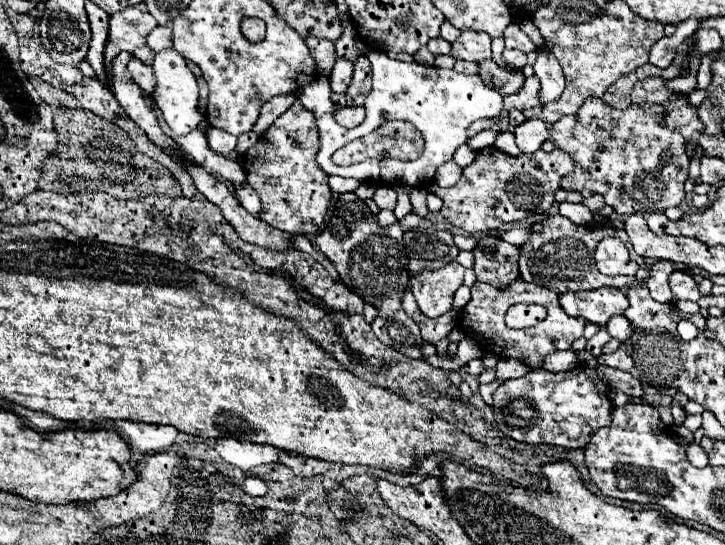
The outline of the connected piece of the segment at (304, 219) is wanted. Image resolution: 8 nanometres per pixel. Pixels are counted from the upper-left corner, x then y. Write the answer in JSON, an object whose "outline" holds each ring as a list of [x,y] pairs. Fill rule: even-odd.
{"outline":[[[296,99],[292,107],[280,115],[264,135],[260,135],[258,143],[246,151],[246,181],[256,189],[262,201],[258,217],[270,223],[274,229],[300,235],[310,235],[320,229],[332,203],[332,191],[328,185],[328,175],[316,163],[318,149],[320,139],[314,113],[302,107]]]}

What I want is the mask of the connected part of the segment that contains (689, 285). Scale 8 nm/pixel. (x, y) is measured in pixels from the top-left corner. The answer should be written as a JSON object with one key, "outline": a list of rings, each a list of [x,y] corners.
{"outline":[[[674,271],[672,273],[670,287],[672,287],[672,293],[676,295],[676,299],[690,299],[690,301],[700,299],[700,293],[698,293],[694,277],[684,273],[684,271]]]}

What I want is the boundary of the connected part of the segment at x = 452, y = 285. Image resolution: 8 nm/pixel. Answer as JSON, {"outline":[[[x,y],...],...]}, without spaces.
{"outline":[[[456,261],[442,269],[422,269],[410,279],[410,289],[416,297],[420,311],[426,317],[440,317],[452,309],[452,297],[464,283],[464,267]]]}

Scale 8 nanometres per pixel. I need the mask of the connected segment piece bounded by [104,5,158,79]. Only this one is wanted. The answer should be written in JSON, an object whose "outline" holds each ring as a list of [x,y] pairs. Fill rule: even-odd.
{"outline":[[[144,5],[126,7],[114,15],[110,15],[110,27],[108,27],[108,41],[104,49],[104,69],[108,79],[112,79],[112,59],[120,51],[128,51],[134,57],[138,57],[144,64],[152,64],[154,51],[148,49],[146,37],[148,33],[158,27],[156,19],[146,11]],[[132,35],[134,35],[134,47],[142,51],[132,51]]]}

